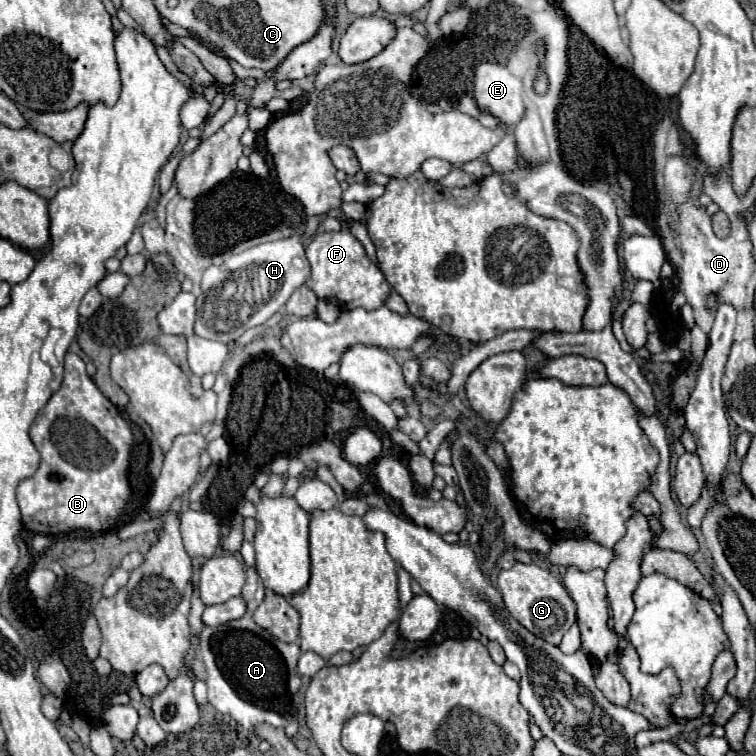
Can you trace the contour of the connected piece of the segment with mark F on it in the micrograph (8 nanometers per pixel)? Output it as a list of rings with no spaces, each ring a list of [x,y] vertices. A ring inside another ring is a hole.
[[[348,231],[336,233],[318,233],[306,247],[306,257],[312,265],[312,277],[306,285],[324,301],[332,301],[342,309],[362,307],[366,311],[374,311],[382,307],[390,295],[390,285],[380,273],[378,265],[372,263],[356,237]]]

